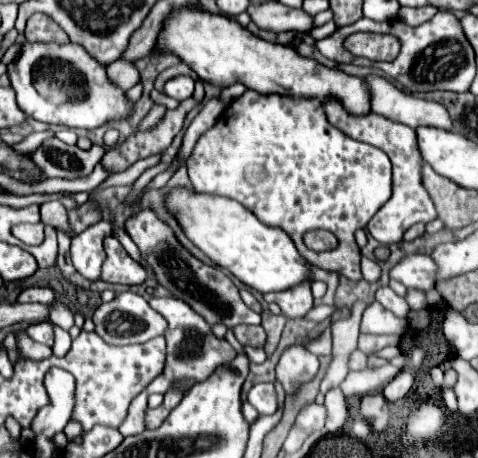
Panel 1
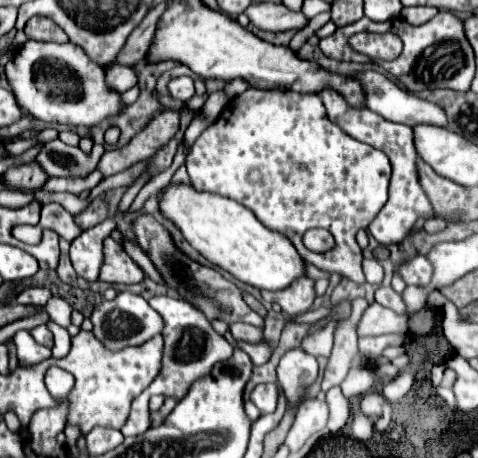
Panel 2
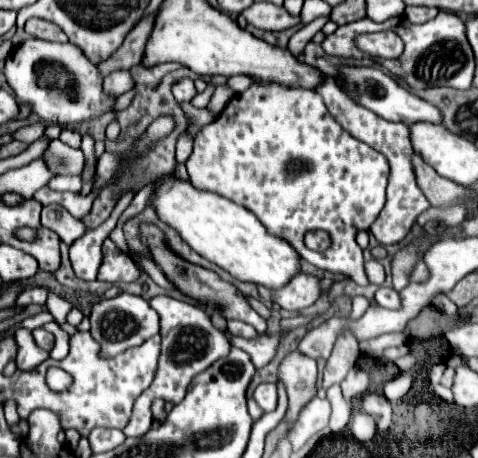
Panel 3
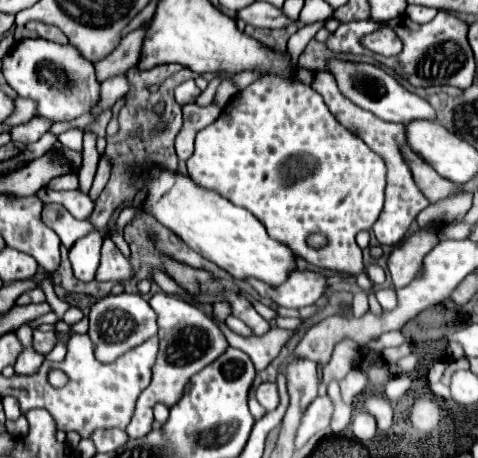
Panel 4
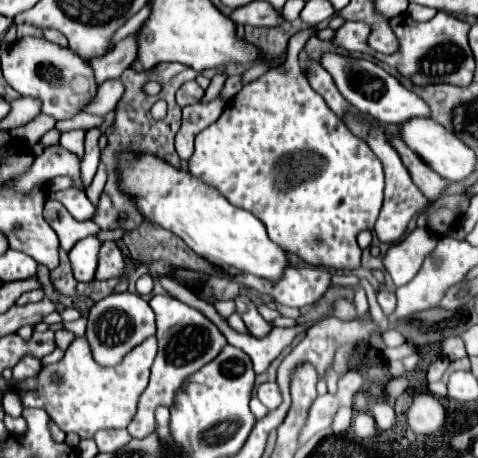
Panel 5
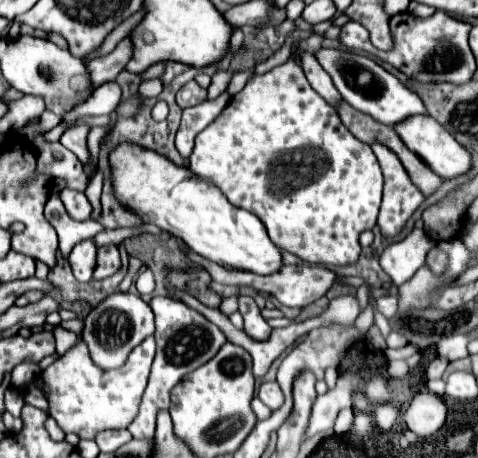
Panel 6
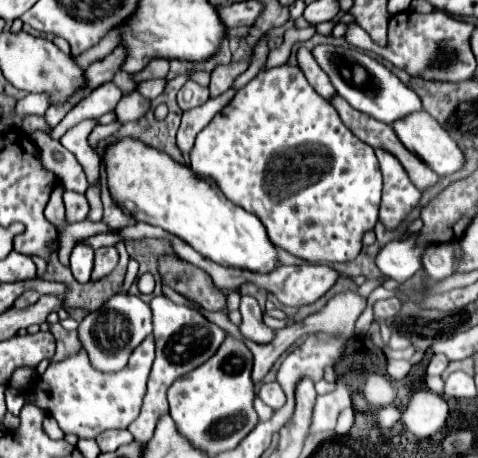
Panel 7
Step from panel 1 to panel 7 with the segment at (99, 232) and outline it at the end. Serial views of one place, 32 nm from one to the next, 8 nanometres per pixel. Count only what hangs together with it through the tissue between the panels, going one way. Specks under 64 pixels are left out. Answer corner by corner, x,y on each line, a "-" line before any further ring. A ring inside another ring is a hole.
76,244
70,254
70,268
78,282
88,282
94,268
94,250
88,244

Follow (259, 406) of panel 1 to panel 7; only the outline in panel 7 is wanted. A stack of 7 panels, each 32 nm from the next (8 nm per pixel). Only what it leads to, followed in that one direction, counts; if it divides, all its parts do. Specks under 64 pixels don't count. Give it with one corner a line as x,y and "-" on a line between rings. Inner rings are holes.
278,382
262,384
260,390
258,390
258,396
260,396
260,400
262,400
264,404
268,404
268,406
274,408
274,410
282,408
284,402
286,402
286,396
284,396
284,392
282,392
282,388
280,388

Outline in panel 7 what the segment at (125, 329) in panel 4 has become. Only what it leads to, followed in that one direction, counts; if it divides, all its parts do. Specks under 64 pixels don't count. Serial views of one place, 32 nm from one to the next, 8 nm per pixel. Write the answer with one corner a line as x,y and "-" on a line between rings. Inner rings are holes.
114,294
110,300
104,302
102,308
90,312
78,328
78,336
82,346
86,348
92,366
102,372
114,372
124,368
132,350
152,334
152,312
150,306
132,294

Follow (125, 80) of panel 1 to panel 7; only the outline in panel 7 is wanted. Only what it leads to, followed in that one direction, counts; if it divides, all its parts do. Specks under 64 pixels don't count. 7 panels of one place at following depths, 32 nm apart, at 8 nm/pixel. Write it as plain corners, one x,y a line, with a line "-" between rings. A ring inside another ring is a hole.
114,82
102,84
100,88
92,90
76,108
72,108
72,110
64,116
64,120
62,120
56,128
52,128
52,132
50,132
48,136
50,136
52,140
60,140
62,134
64,134
68,128
76,126
78,122
82,122
82,120
86,120
86,118
98,118
98,116
102,116
102,114
112,112
112,110
116,108
116,104
120,102
120,98
122,98
122,92
120,92
120,88
118,88

